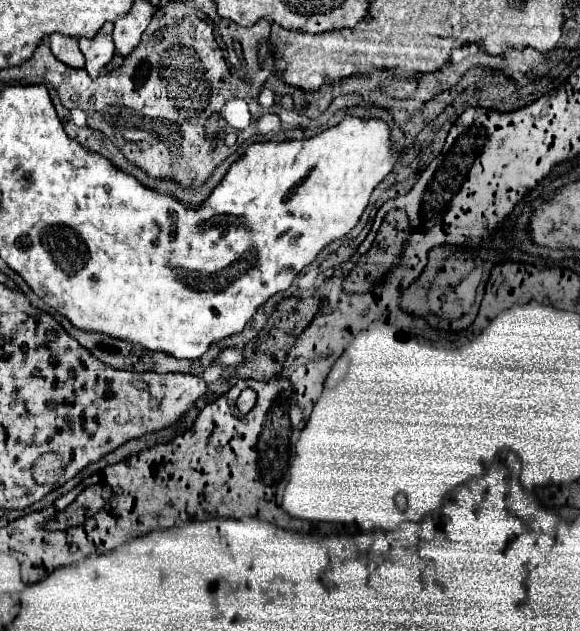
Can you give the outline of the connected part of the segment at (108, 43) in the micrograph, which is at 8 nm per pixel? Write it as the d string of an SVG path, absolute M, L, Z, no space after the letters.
M105 23L103 29L93 39L85 39L85 37L79 39L81 53L85 55L85 71L89 73L91 79L97 79L101 69L113 59L115 47L113 47L111 31L113 31L113 23Z

